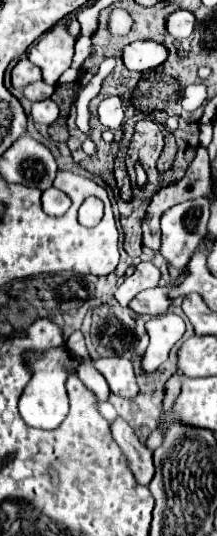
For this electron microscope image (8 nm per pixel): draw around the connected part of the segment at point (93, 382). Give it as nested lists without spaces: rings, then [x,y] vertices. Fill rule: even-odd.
[[[67,346],[63,348],[55,348],[55,350],[49,350],[49,352],[43,352],[43,354],[35,354],[35,352],[29,352],[27,356],[27,362],[33,366],[33,380],[27,384],[21,400],[19,400],[19,412],[21,412],[21,418],[29,424],[29,426],[35,426],[35,428],[57,428],[67,412],[69,412],[69,398],[67,398],[67,392],[65,392],[65,380],[67,380],[67,372],[65,368],[71,366],[77,370],[79,378],[83,380],[83,384],[87,388],[91,388],[101,402],[109,400],[109,384],[107,380],[103,378],[103,374],[93,366],[91,360],[83,360],[79,356],[75,356]]]

